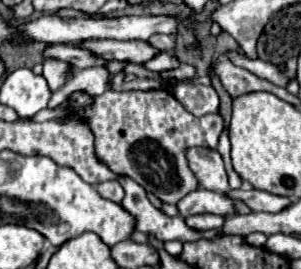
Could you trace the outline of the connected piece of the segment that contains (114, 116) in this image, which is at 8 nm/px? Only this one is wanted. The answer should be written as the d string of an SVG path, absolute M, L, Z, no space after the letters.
M107 89L103 95L91 95L91 103L81 111L71 109L71 101L63 101L55 109L39 111L33 119L69 121L71 117L79 117L81 121L85 121L91 133L95 135L95 157L101 163L105 163L117 175L131 177L145 191L155 193L163 203L177 203L189 191L197 189L197 181L195 177L191 177L191 169L187 169L183 149L187 147L215 149L223 129L221 115L213 113L195 117L167 89L151 89L151 91Z

